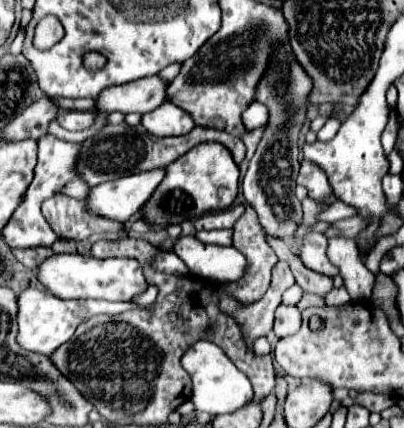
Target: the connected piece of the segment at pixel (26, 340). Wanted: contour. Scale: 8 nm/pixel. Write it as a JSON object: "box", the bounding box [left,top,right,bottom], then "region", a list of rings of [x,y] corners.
{"box":[18,288,152,356],"region":[[[26,288],[18,296],[18,344],[28,352],[42,352],[50,356],[58,346],[70,340],[76,326],[86,322],[90,316],[108,314],[116,316],[132,308],[152,310],[152,306],[138,306],[134,302],[106,302],[106,300],[62,300],[50,292],[40,292],[36,288]]]}

